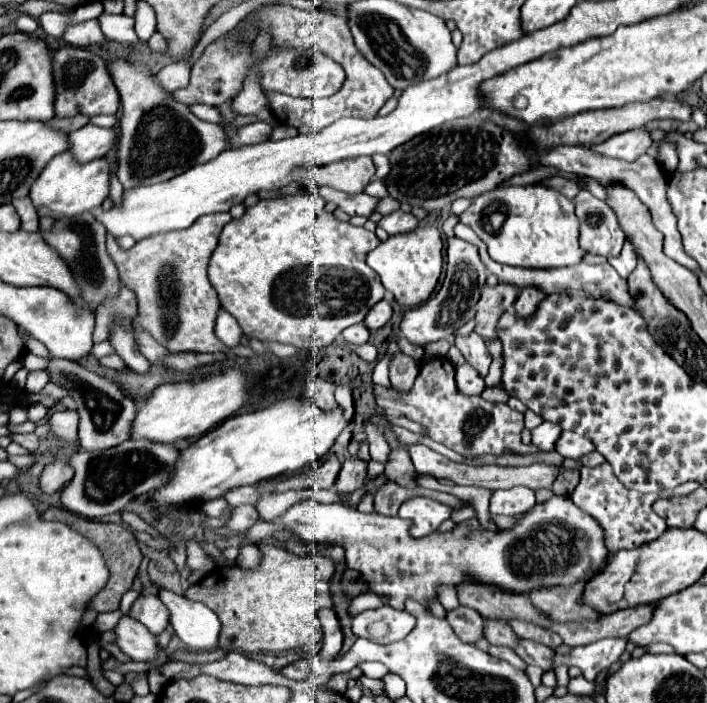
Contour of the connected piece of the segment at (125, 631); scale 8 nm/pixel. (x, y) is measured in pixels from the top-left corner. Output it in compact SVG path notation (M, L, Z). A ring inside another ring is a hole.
M122 616L120 622L114 628L118 636L118 646L124 654L128 654L136 662L156 662L160 654L160 644L158 638L144 628L140 622L132 620L130 616Z

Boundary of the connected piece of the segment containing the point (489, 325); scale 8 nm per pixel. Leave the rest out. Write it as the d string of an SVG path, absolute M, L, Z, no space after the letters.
M498 282L496 286L484 286L482 298L478 302L476 312L476 332L484 338L496 338L496 322L502 312L514 304L520 288L508 286L506 282Z

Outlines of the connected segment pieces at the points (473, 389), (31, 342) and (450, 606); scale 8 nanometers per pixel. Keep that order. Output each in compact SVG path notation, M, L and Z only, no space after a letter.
M462 364L456 368L456 386L458 386L460 394L472 396L472 394L480 394L484 390L484 380L472 366Z
M18 326L19 333L26 339L25 347L28 349L27 352L32 353L36 356L43 357L47 359L49 357L48 349L40 341L37 341L30 334Z
M446 586L446 588L438 588L440 590L440 604L444 606L444 610L454 610L456 606L458 606L458 598L456 598L456 590L454 588L450 588L450 586Z

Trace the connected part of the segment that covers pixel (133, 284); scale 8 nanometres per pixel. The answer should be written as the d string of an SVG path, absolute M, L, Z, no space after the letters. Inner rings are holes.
M228 212L200 216L190 228L178 232L156 234L136 242L130 250L120 250L116 240L108 236L106 248L120 272L120 280L136 292L138 314L134 326L146 330L172 354L178 352L228 352L214 332L216 312L220 308L216 290L208 280L208 260L218 244L222 228L232 220Z

